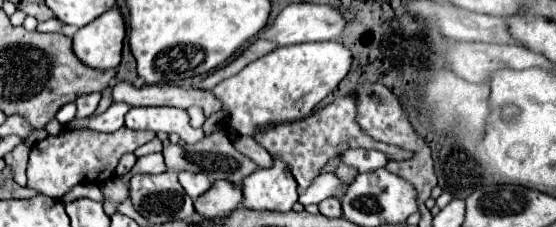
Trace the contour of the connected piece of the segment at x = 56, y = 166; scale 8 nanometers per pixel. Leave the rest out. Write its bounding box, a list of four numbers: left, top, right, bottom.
[26,127,156,199]

